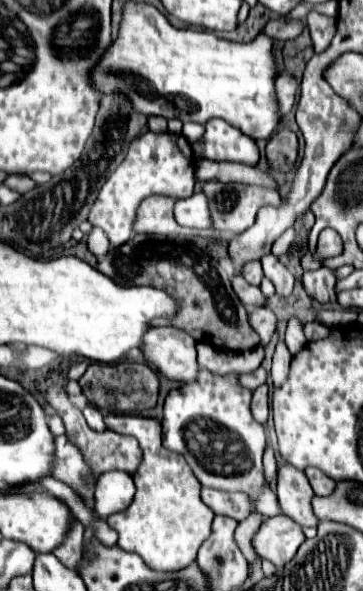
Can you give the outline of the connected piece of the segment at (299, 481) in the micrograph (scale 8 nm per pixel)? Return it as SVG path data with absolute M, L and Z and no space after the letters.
M285 463L279 467L279 483L277 483L277 497L281 511L297 521L301 527L317 527L319 519L313 513L311 499L315 497L309 481L305 479L303 471L297 471L293 465Z

